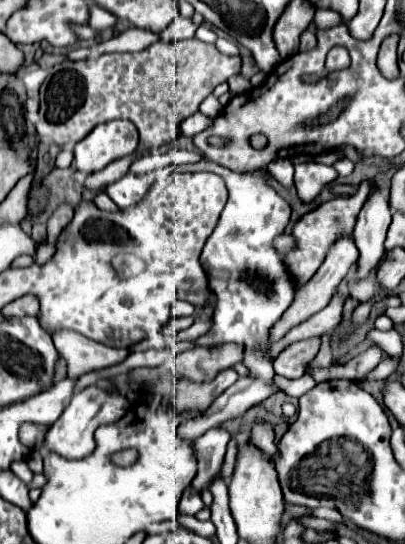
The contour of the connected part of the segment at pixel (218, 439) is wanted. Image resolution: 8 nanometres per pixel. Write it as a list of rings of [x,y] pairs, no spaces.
[[[209,429],[195,441],[195,455],[199,459],[199,473],[193,479],[193,489],[209,489],[215,477],[221,477],[221,467],[225,461],[225,447],[231,435],[225,429]]]

